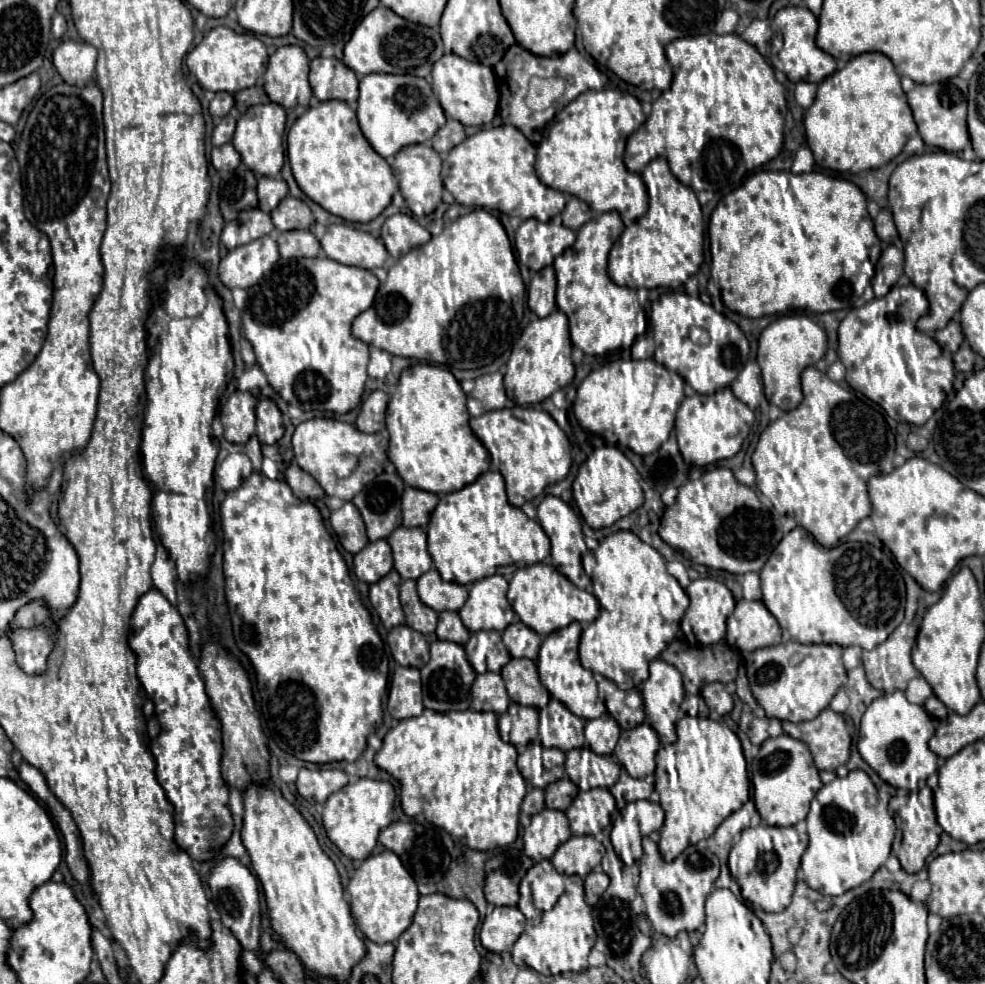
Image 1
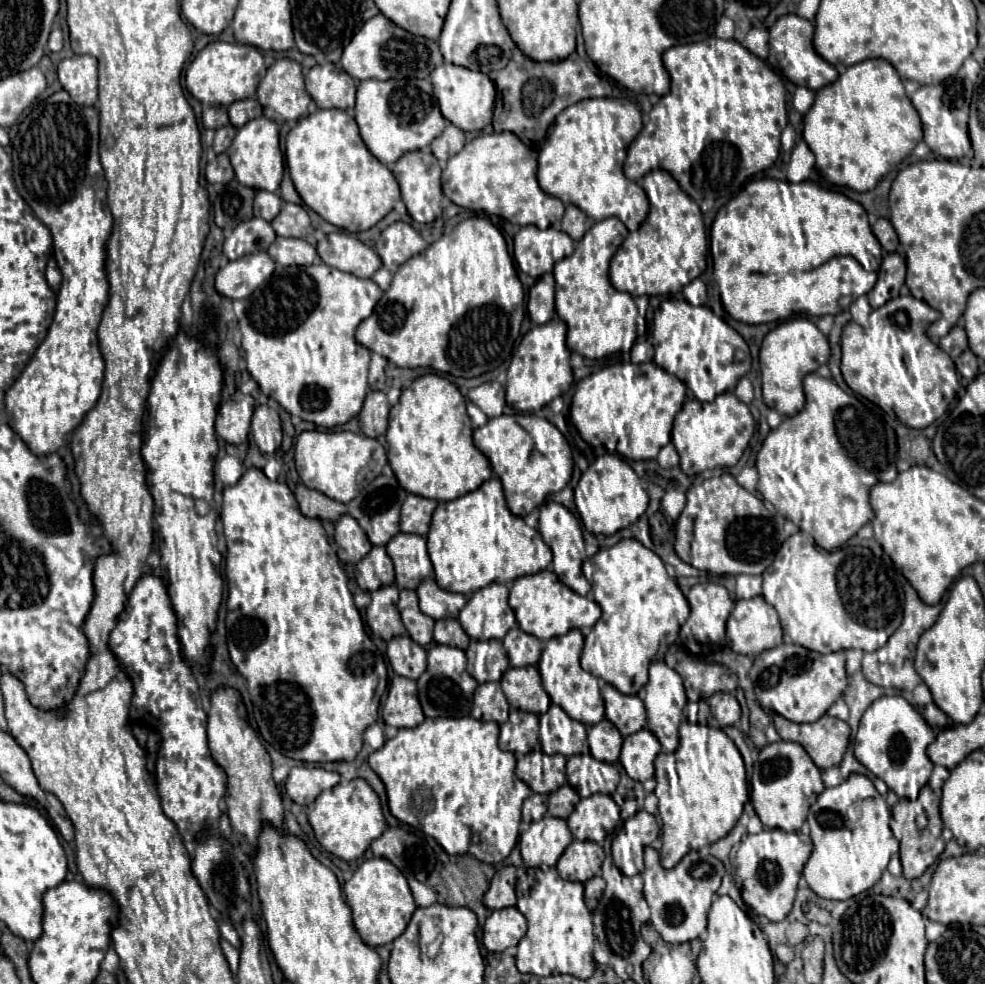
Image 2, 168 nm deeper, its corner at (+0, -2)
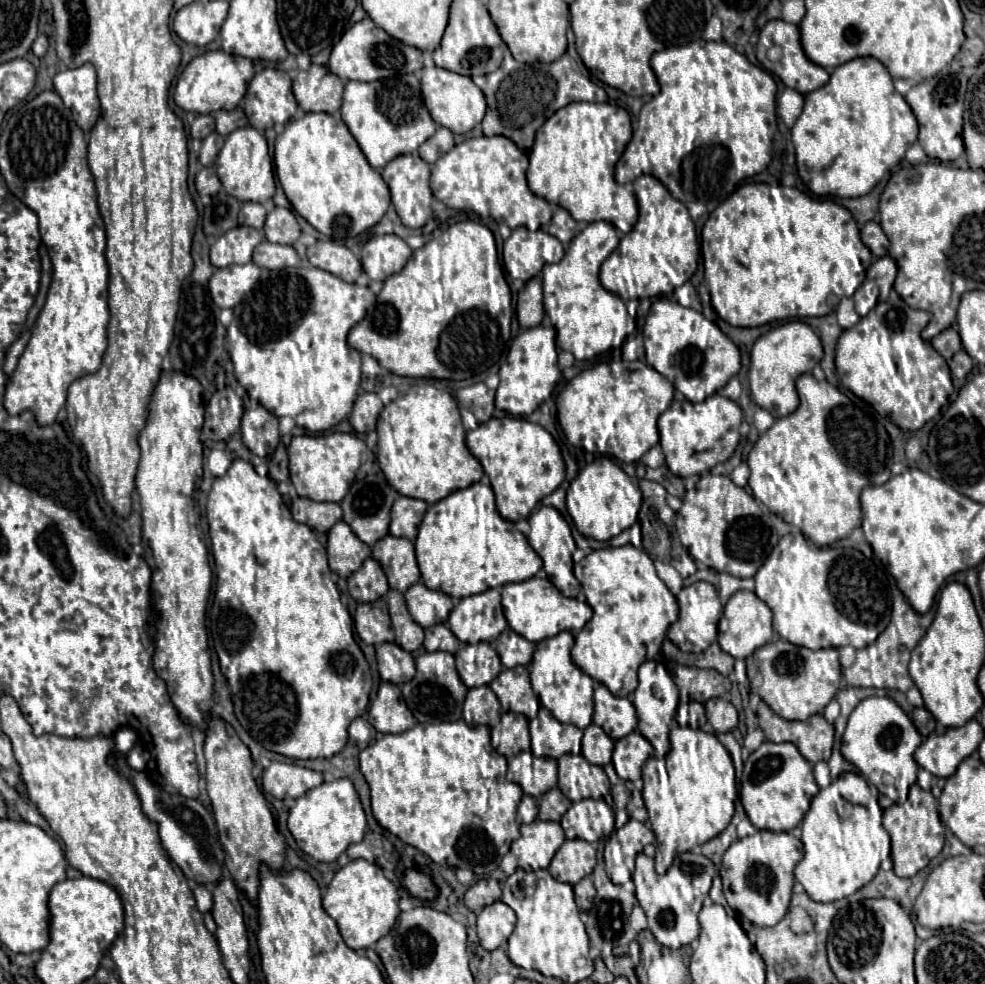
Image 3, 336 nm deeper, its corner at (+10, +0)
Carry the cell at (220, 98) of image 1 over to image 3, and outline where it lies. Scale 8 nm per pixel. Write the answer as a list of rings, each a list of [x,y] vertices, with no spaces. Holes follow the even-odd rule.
[[[199,114],[191,124],[191,136],[195,140],[203,140],[207,134],[215,130],[215,118],[213,114]]]

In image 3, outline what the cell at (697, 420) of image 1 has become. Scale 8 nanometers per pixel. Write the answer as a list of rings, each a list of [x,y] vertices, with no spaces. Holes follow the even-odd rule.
[[[713,394],[699,404],[693,404],[689,400],[673,402],[659,416],[661,448],[663,448],[669,470],[675,476],[685,478],[685,476],[707,472],[715,464],[731,458],[739,444],[741,420],[743,420],[743,412],[739,404],[721,394]]]

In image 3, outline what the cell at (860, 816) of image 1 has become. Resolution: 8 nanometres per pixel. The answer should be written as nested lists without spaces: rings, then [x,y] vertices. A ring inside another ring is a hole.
[[[847,772],[837,778],[837,788],[849,804],[849,812],[837,812],[835,786],[823,788],[811,800],[811,808],[801,822],[803,830],[803,860],[795,866],[795,880],[805,888],[809,898],[817,902],[835,902],[851,896],[873,880],[879,864],[890,858],[890,836],[882,826],[883,811],[878,804],[877,794],[859,774]],[[855,804],[861,804],[855,806]],[[871,804],[875,804],[873,807]],[[863,852],[863,854],[861,854]]]

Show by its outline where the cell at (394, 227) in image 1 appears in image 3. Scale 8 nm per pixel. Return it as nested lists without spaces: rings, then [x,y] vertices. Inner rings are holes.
[[[383,234],[373,236],[363,246],[361,264],[371,280],[385,280],[387,276],[399,272],[411,254],[413,250],[403,238],[395,234]]]

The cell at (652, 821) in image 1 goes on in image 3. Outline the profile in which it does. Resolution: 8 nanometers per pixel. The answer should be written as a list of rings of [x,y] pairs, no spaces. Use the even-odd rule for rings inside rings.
[[[629,818],[629,822],[617,830],[617,838],[621,842],[623,856],[629,870],[635,868],[635,856],[643,850],[643,846],[655,842],[655,834],[651,832],[651,828],[647,828],[643,822],[635,818]]]

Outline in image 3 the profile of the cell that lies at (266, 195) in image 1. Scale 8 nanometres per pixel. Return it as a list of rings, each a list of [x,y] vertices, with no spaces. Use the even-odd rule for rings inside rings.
[[[249,202],[249,204],[243,204],[243,206],[241,206],[239,224],[241,224],[241,226],[253,226],[253,228],[261,230],[263,224],[265,224],[265,216],[267,216],[267,210],[263,208],[263,204]]]

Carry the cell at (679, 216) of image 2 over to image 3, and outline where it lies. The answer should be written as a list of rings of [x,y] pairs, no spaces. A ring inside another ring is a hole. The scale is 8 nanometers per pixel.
[[[639,176],[635,182],[633,182],[633,192],[635,192],[635,196],[637,196],[637,204],[639,204],[639,220],[637,220],[637,224],[633,226],[633,230],[631,232],[627,232],[627,234],[623,234],[623,238],[621,238],[621,250],[617,248],[605,262],[603,262],[603,266],[601,266],[601,274],[599,274],[599,280],[601,280],[601,284],[603,284],[603,288],[605,290],[609,290],[609,292],[613,292],[613,294],[617,294],[617,296],[621,296],[625,302],[627,300],[637,300],[638,306],[639,301],[643,299],[650,299],[653,303],[655,299],[659,296],[669,296],[669,294],[673,294],[673,290],[675,288],[679,288],[681,284],[685,284],[693,274],[695,274],[695,270],[698,267],[698,261],[700,259],[700,244],[698,235],[695,229],[695,224],[693,224],[693,220],[691,220],[691,216],[689,216],[689,212],[687,212],[687,206],[685,204],[681,204],[677,198],[673,198],[671,196],[671,192],[655,178],[655,176]]]

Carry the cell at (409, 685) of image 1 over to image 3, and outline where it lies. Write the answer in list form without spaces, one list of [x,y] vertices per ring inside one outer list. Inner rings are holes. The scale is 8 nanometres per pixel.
[[[389,682],[379,686],[377,698],[369,708],[369,722],[377,732],[383,734],[399,734],[417,724],[405,700],[401,700],[401,690]]]

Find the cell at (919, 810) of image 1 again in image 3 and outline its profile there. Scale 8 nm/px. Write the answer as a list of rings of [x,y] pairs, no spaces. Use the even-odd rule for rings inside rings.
[[[917,784],[910,787],[905,804],[893,804],[883,812],[883,826],[891,836],[891,860],[895,874],[901,878],[915,876],[943,848],[943,824],[939,820],[937,800],[931,796],[931,792],[921,789]]]

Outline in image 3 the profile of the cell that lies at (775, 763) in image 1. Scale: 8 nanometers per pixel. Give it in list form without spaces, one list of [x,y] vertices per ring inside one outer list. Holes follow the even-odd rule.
[[[765,740],[745,760],[741,778],[741,802],[751,824],[759,830],[789,832],[795,826],[799,826],[817,790],[819,786],[813,778],[811,764],[789,742],[775,744]]]

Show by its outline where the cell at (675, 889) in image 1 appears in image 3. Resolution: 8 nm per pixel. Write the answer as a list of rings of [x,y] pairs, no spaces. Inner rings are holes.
[[[697,852],[679,854],[663,876],[655,872],[653,858],[645,854],[637,856],[637,866],[633,872],[635,896],[641,908],[645,910],[649,930],[653,932],[659,944],[667,948],[681,948],[685,944],[691,944],[699,936],[697,914],[703,906],[703,898],[707,896],[711,888],[713,876],[715,876],[715,864],[707,856],[697,854]]]

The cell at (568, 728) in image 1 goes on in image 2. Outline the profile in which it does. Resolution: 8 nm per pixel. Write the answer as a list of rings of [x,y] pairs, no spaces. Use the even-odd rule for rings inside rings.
[[[551,704],[549,712],[539,716],[539,741],[545,754],[573,756],[583,752],[583,740],[575,736],[573,720],[563,708]]]

